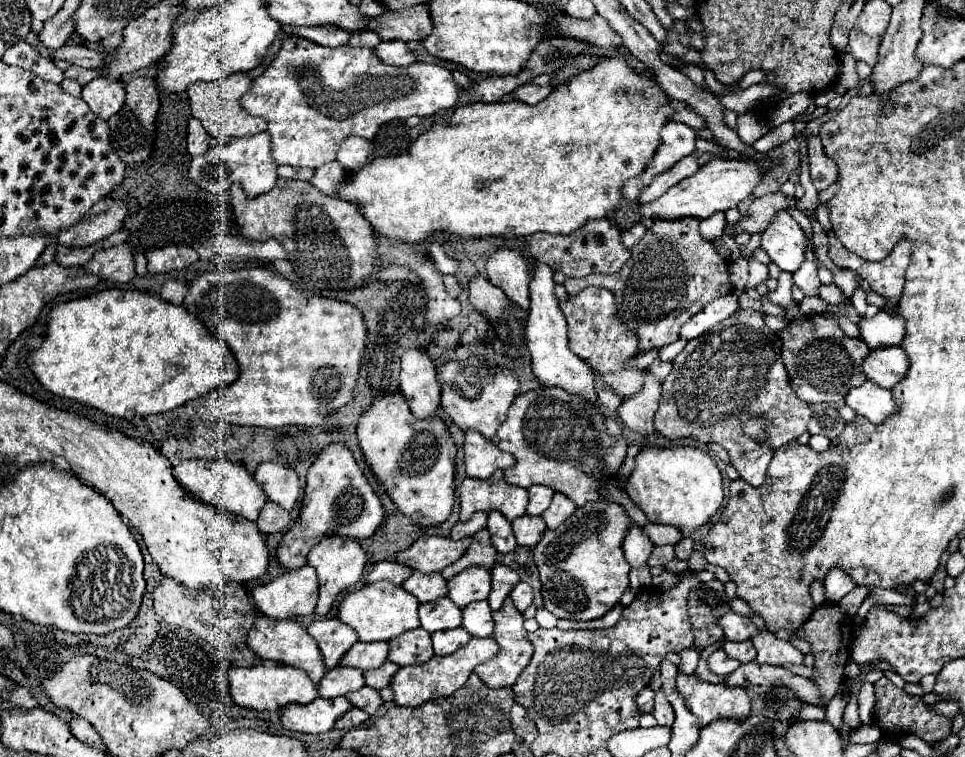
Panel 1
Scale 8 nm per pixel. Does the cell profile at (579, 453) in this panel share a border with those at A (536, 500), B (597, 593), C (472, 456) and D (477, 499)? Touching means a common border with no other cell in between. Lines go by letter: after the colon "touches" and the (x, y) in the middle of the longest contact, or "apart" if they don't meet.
A: touches (542, 484)
B: touches (590, 502)
C: touches (505, 451)
D: touches (512, 484)

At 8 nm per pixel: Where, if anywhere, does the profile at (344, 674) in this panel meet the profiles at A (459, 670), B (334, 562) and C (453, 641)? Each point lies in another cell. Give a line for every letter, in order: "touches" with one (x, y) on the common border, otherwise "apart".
A: apart
B: apart
C: apart

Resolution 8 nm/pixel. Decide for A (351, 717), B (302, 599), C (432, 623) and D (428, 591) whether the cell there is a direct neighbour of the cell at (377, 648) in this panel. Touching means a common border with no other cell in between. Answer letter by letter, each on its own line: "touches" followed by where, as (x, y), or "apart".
A: apart
B: apart
C: apart
D: apart

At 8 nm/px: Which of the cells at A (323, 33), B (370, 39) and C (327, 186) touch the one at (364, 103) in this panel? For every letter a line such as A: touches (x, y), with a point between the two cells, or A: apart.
A: touches (319, 44)
B: touches (360, 47)
C: touches (324, 163)

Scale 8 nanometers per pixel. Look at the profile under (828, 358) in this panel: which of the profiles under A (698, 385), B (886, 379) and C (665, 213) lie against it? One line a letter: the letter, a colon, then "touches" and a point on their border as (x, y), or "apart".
A: touches (787, 375)
B: touches (862, 365)
C: apart

